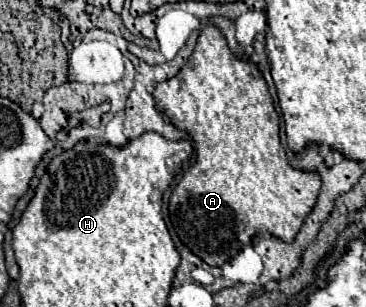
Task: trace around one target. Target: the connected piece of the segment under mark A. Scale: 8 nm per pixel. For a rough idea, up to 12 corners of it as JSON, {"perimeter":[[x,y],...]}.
{"perimeter":[[205,26],[161,112],[197,160],[169,198],[221,268],[293,242],[319,176],[287,164],[259,68]]}

